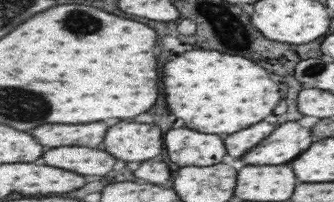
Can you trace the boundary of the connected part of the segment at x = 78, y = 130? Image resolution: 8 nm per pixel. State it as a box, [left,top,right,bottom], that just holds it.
[33,124,109,148]

